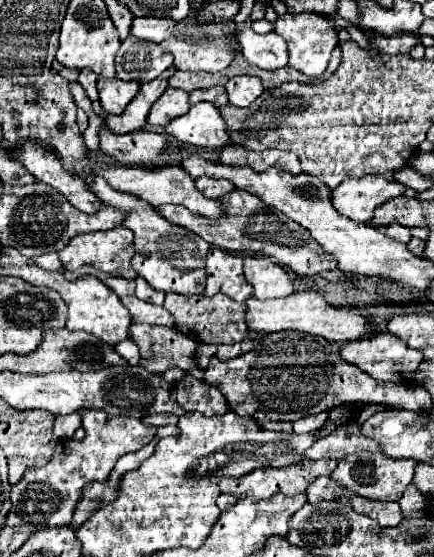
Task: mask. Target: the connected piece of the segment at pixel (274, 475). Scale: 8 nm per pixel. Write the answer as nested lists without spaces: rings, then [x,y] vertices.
[[[304,459],[304,467],[302,465],[288,465],[288,467],[260,467],[244,477],[238,477],[238,479],[232,479],[232,477],[226,477],[220,481],[220,489],[224,493],[230,493],[230,495],[236,495],[238,499],[242,497],[256,497],[256,499],[268,499],[272,497],[274,493],[284,493],[284,495],[294,495],[294,493],[304,493],[306,487],[318,477],[318,475],[330,475],[336,467],[336,461],[334,459],[318,459],[318,461],[308,461]]]

